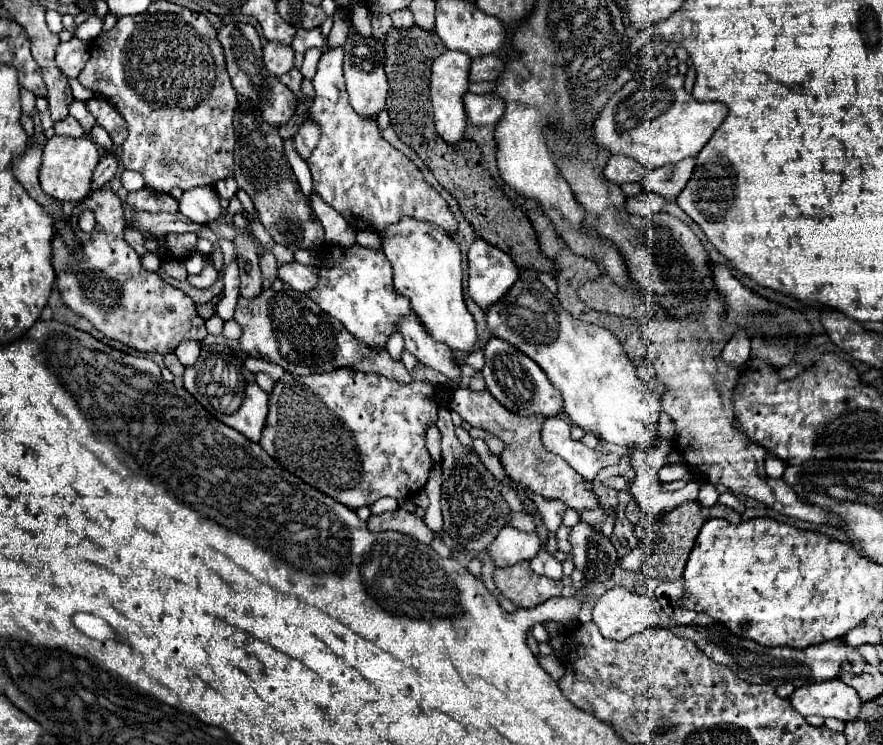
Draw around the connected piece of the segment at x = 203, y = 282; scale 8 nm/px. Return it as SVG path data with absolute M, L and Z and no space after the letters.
M206 259L202 273L200 273L200 275L190 275L190 277L188 277L188 283L190 283L192 287L198 287L198 289L208 289L208 287L216 281L216 277L218 277L218 271L212 267L210 259Z

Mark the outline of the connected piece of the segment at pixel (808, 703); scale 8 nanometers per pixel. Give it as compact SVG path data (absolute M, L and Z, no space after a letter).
M842 681L804 685L790 695L790 703L804 717L808 715L834 717L844 723L856 721L862 705L858 693L852 687L844 685Z

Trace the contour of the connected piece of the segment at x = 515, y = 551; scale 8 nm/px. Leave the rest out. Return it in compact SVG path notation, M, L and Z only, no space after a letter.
M502 527L488 547L496 567L510 567L518 561L532 561L542 549L538 533L524 533L514 527Z

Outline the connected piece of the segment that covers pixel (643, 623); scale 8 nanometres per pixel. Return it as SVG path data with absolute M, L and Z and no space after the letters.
M614 587L596 601L592 621L606 639L624 641L656 623L654 601L648 595Z

